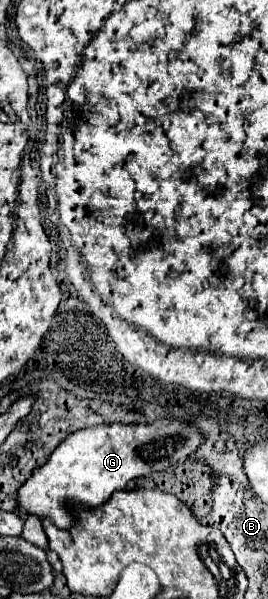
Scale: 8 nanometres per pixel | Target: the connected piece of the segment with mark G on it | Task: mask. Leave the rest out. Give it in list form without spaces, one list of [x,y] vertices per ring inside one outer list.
[[[158,419],[152,423],[108,423],[78,429],[68,435],[46,465],[34,469],[32,477],[18,491],[18,511],[50,517],[56,527],[70,529],[74,515],[68,503],[98,507],[110,499],[116,489],[126,489],[128,481],[150,473],[166,471],[168,467],[186,461],[202,445],[204,433],[196,425],[178,419]]]

